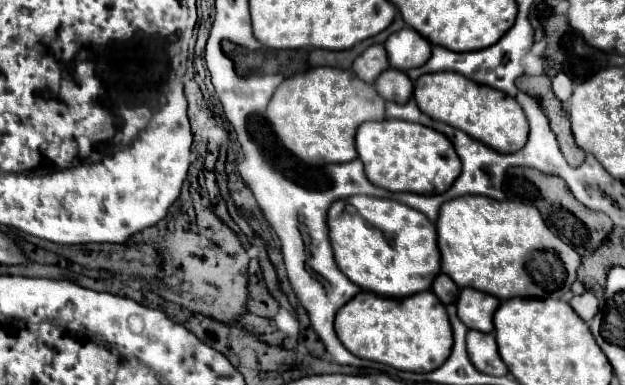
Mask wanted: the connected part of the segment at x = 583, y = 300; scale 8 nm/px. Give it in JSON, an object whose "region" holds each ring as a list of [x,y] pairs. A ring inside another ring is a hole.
{"region":[[[585,291],[583,295],[577,295],[569,301],[569,305],[573,307],[573,311],[583,319],[583,321],[591,321],[595,317],[597,311],[597,297],[589,291]]]}

